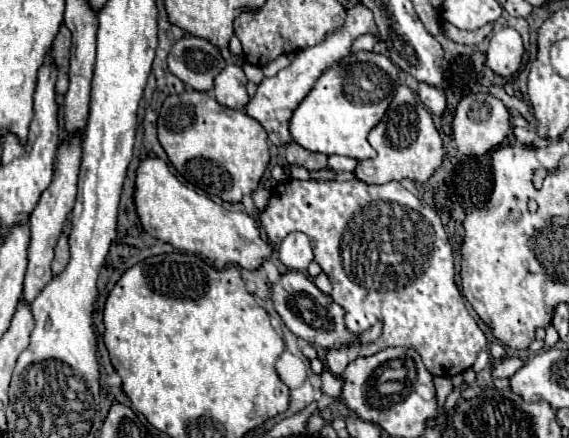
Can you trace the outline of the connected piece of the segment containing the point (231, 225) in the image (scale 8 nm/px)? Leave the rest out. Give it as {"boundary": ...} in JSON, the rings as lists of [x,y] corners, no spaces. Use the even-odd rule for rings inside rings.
{"boundary":[[[147,156],[147,160],[139,162],[133,200],[141,226],[147,234],[175,246],[177,250],[203,254],[217,268],[235,264],[245,270],[255,270],[271,254],[271,244],[261,240],[259,228],[251,216],[243,212],[229,212],[207,196],[189,190],[169,172],[161,158]]]}

